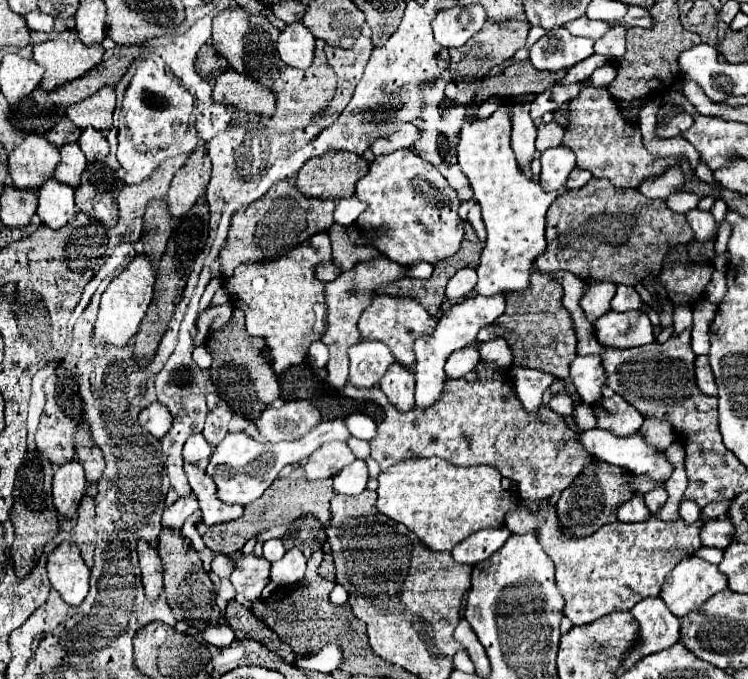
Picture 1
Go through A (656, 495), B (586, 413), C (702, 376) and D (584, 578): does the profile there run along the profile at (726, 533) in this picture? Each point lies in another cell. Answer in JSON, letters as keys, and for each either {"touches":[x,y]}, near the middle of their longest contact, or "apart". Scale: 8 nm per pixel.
{"A":"apart","B":"apart","C":"apart","D":{"touches":[700,533]}}

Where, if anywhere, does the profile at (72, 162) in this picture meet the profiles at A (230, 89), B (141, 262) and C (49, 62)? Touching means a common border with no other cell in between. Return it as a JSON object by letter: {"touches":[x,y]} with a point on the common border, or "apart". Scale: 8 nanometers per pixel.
{"A":"apart","B":"apart","C":"apart"}

